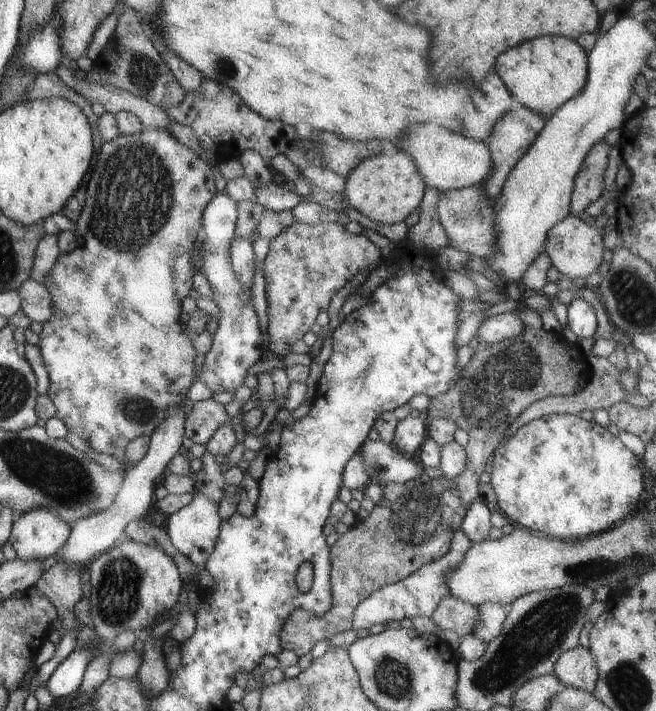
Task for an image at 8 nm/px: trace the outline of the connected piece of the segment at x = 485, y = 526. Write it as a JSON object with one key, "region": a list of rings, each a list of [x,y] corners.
{"region":[[[482,498],[476,500],[468,508],[466,516],[463,518],[462,526],[460,526],[464,536],[468,536],[472,544],[488,540],[488,534],[493,527],[490,518],[494,511],[486,504],[486,501]]]}

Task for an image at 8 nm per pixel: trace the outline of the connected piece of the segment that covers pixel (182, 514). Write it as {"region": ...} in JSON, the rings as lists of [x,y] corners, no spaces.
{"region":[[[196,492],[190,504],[183,506],[178,512],[170,515],[167,523],[167,532],[174,548],[180,554],[188,556],[198,566],[198,570],[204,572],[207,569],[205,566],[208,557],[215,549],[221,524],[222,520],[218,512],[218,502],[214,502],[212,498],[204,496],[202,492]]]}

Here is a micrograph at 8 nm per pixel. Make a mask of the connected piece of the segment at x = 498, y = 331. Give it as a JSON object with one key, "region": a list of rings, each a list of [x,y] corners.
{"region":[[[504,312],[486,319],[478,331],[474,343],[477,347],[494,344],[522,334],[525,325],[518,312]]]}

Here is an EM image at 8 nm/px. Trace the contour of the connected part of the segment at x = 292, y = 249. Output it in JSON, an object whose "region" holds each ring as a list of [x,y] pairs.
{"region":[[[293,221],[288,228],[271,239],[269,252],[264,260],[263,276],[266,281],[265,296],[268,303],[268,330],[270,336],[268,348],[272,357],[282,358],[290,352],[292,344],[302,339],[304,334],[314,326],[318,314],[327,310],[330,300],[340,288],[343,288],[356,274],[370,273],[374,270],[383,256],[380,248],[367,239],[365,234],[352,234],[345,230],[345,226],[332,222],[314,222],[302,224]]]}

